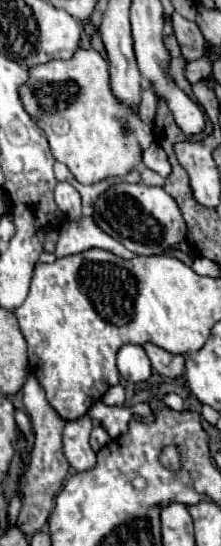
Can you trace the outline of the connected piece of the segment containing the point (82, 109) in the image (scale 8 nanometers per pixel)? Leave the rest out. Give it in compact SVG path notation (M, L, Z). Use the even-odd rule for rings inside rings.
M80 48L72 60L52 60L30 68L30 78L20 88L20 98L32 120L44 128L54 158L64 162L80 184L96 184L106 178L126 176L128 172L140 168L142 152L154 142L152 128L146 126L134 110L130 110L112 94L108 62L96 50Z

